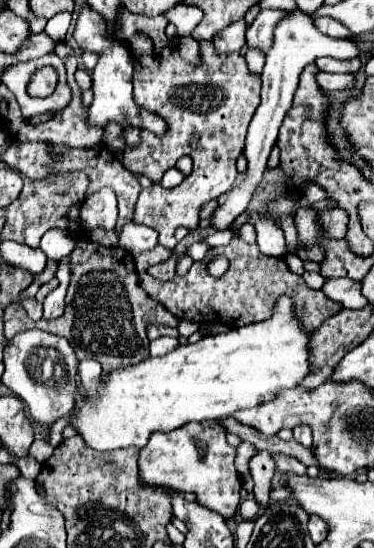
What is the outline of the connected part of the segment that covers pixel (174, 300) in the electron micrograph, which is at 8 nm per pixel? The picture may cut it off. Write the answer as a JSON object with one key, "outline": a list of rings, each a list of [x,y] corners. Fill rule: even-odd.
{"outline":[[[247,214],[239,216],[239,220],[235,220],[235,224],[233,224],[231,242],[227,246],[211,248],[203,262],[201,260],[193,262],[187,276],[183,276],[183,278],[175,276],[169,282],[161,282],[161,280],[155,280],[149,274],[141,274],[139,276],[141,288],[153,300],[161,302],[179,320],[189,320],[189,322],[197,322],[197,324],[219,320],[227,326],[245,326],[245,324],[255,324],[255,322],[267,320],[273,314],[275,300],[279,296],[287,294],[287,296],[293,298],[295,316],[299,318],[303,330],[309,332],[309,334],[315,332],[329,316],[335,316],[341,310],[341,304],[329,300],[321,290],[307,288],[307,284],[303,284],[303,278],[293,274],[287,268],[285,260],[273,260],[269,256],[263,256],[257,246],[251,246],[251,244],[243,242],[239,238],[239,228],[245,222],[249,222],[249,216]],[[215,254],[225,254],[229,258],[229,270],[219,280],[215,280],[207,274],[207,262]]]}

